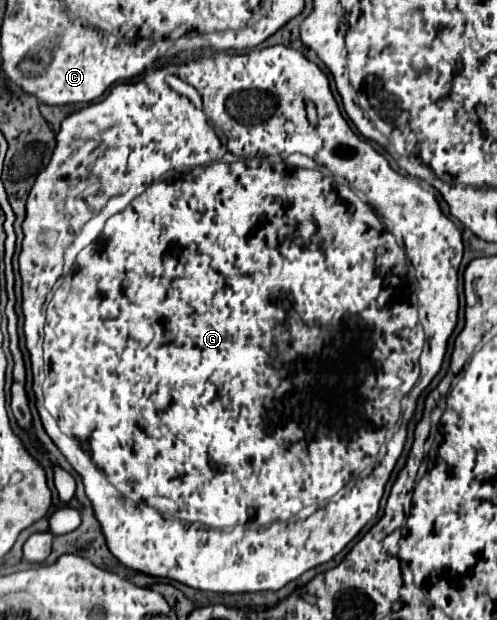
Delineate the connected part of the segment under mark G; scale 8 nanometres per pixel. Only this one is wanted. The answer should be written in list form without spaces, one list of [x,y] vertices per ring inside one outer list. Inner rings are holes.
[[[273,45],[273,47],[265,47],[265,49],[253,49],[253,51],[247,51],[247,53],[239,53],[239,55],[229,55],[229,53],[219,53],[219,51],[209,51],[207,55],[199,57],[199,59],[193,59],[193,61],[187,61],[187,63],[181,63],[181,65],[165,65],[161,69],[153,69],[149,71],[143,79],[135,81],[135,83],[119,83],[115,85],[109,95],[81,111],[75,111],[71,115],[67,115],[61,123],[61,129],[57,133],[57,145],[55,145],[55,151],[51,155],[51,161],[47,163],[45,171],[37,177],[31,193],[29,193],[29,199],[27,199],[27,215],[23,219],[23,233],[25,233],[25,239],[23,239],[23,247],[21,247],[21,253],[19,253],[19,271],[21,271],[21,279],[23,279],[23,305],[21,305],[21,311],[25,315],[25,323],[23,323],[23,331],[25,331],[25,343],[27,343],[27,351],[29,351],[31,368],[33,374],[33,391],[35,393],[35,405],[37,411],[39,411],[39,417],[41,417],[41,423],[43,423],[43,429],[47,431],[47,435],[53,439],[53,443],[61,449],[61,453],[67,457],[67,461],[71,463],[71,467],[83,477],[83,485],[85,485],[85,495],[87,499],[91,501],[93,505],[93,513],[97,517],[97,521],[101,523],[101,531],[105,535],[105,541],[107,541],[107,547],[109,551],[129,569],[135,569],[139,573],[145,573],[145,575],[153,575],[153,577],[163,577],[163,579],[173,579],[173,581],[179,581],[187,587],[193,587],[193,589],[201,589],[201,591],[215,591],[215,593],[255,593],[255,591],[279,591],[281,587],[285,587],[289,581],[295,581],[297,577],[301,577],[305,571],[317,567],[317,565],[323,565],[327,561],[331,561],[337,553],[341,553],[345,549],[345,545],[349,541],[353,541],[357,537],[357,533],[371,521],[375,519],[377,511],[379,511],[379,501],[383,497],[383,491],[385,491],[385,485],[391,477],[391,471],[397,463],[397,459],[401,457],[403,453],[403,447],[405,447],[405,439],[407,439],[407,423],[413,419],[413,413],[415,413],[415,405],[417,405],[417,399],[419,395],[427,389],[427,385],[431,383],[431,379],[441,371],[441,365],[443,365],[443,357],[445,357],[445,351],[447,351],[447,341],[451,337],[451,333],[455,331],[457,327],[457,309],[459,309],[459,299],[457,299],[457,271],[459,271],[459,265],[461,265],[461,257],[463,257],[463,243],[461,243],[461,231],[457,229],[457,225],[447,219],[443,213],[441,213],[441,207],[439,201],[436,199],[437,192],[435,189],[421,187],[415,179],[411,179],[411,175],[407,171],[417,171],[417,167],[421,167],[423,163],[419,161],[417,155],[411,155],[411,157],[401,157],[397,155],[395,150],[391,150],[393,153],[389,153],[387,149],[384,149],[381,145],[375,143],[375,141],[370,141],[365,139],[361,135],[355,135],[349,127],[349,123],[343,119],[339,107],[337,107],[337,101],[333,99],[333,93],[329,89],[329,81],[327,81],[327,75],[319,69],[319,65],[315,65],[313,61],[309,61],[303,53],[295,51],[295,49],[289,49],[285,45]],[[165,75],[177,75],[179,79],[191,83],[199,95],[203,97],[203,109],[199,111],[189,99],[179,99],[179,95],[175,91],[171,91],[171,87],[165,83]],[[307,99],[313,101],[315,109],[317,109],[317,125],[313,125],[309,119],[307,119]],[[87,247],[87,265],[79,267],[79,279],[81,283],[79,285],[61,285],[53,299],[49,301],[47,305],[47,323],[44,311],[41,311],[43,303],[45,303],[45,295],[50,293],[56,281],[61,277],[62,271],[67,275],[75,263],[75,257],[77,253]],[[405,261],[407,261],[408,268],[409,265],[413,263],[413,267],[417,267],[417,279],[419,279],[419,284],[417,289],[414,291],[416,295],[413,295],[413,289],[411,289],[411,283],[405,281]],[[426,331],[429,333],[429,353],[427,353],[427,361],[423,363],[423,369],[419,367],[419,357],[425,347],[428,347]],[[43,351],[45,351],[45,361],[49,365],[49,373],[47,377],[45,374],[45,364],[43,360]],[[399,417],[403,419],[400,426],[402,426],[397,435],[393,435],[393,439],[389,439],[389,447],[387,447],[387,453],[383,457],[383,461],[377,463],[377,453],[381,451],[381,443],[387,439],[387,427],[389,423],[395,425],[399,421]],[[297,419],[305,419],[305,423],[309,423],[307,429],[299,429],[297,425]]]

